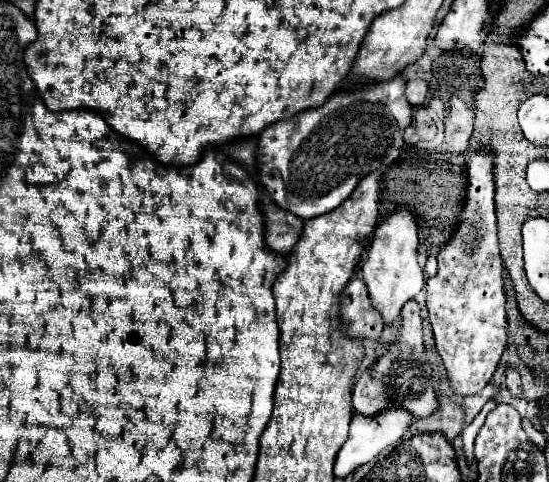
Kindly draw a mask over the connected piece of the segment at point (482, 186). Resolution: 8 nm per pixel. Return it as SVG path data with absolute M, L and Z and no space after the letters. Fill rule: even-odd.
M487 148L473 152L465 166L469 188L459 228L437 256L437 274L427 280L427 308L437 352L447 370L449 386L459 396L477 394L489 384L507 344L503 260L497 244L491 152Z

